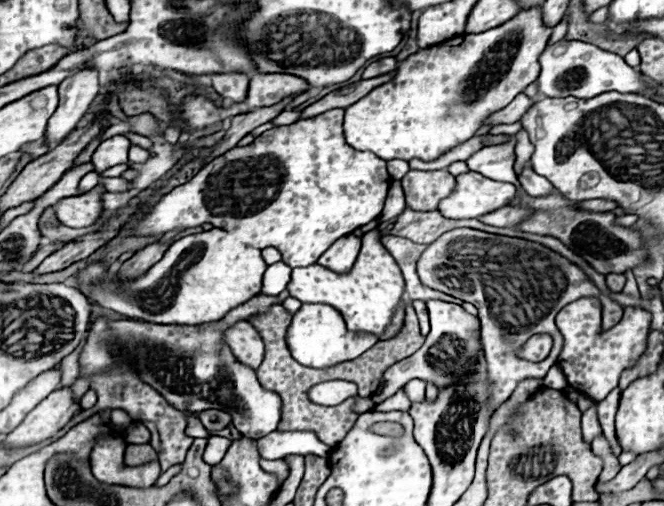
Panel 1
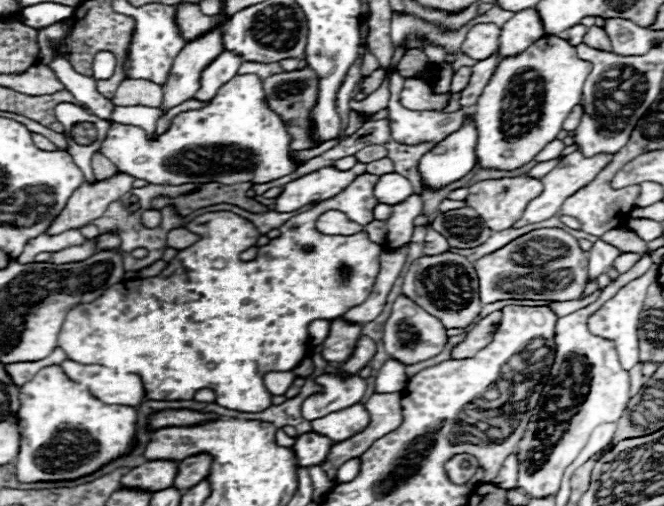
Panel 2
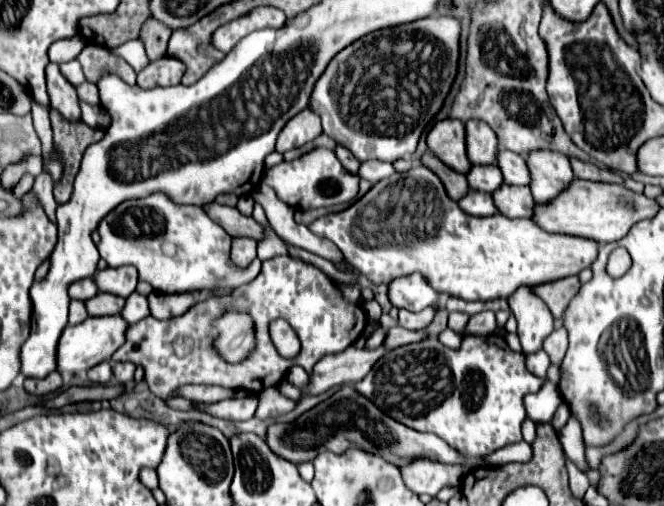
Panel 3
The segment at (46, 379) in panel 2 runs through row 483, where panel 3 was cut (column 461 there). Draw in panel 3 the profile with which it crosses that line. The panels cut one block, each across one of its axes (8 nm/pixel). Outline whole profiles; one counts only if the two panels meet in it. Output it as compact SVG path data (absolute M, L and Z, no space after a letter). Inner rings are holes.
M434 16L368 34L356 40L356 44L344 48L336 58L332 58L328 70L324 72L320 82L316 82L316 90L312 92L310 110L314 110L322 118L324 134L336 140L340 146L346 146L360 162L372 158L396 162L414 154L424 128L442 110L456 80L460 30L460 20L452 16Z

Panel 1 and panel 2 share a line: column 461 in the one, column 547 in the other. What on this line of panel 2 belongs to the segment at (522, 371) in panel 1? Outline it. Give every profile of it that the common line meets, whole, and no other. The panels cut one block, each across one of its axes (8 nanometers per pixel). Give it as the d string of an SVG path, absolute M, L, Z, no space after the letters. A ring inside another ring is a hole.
M560 228L532 230L504 248L474 262L480 282L480 302L498 300L578 300L588 280L588 254L580 250L578 240Z

